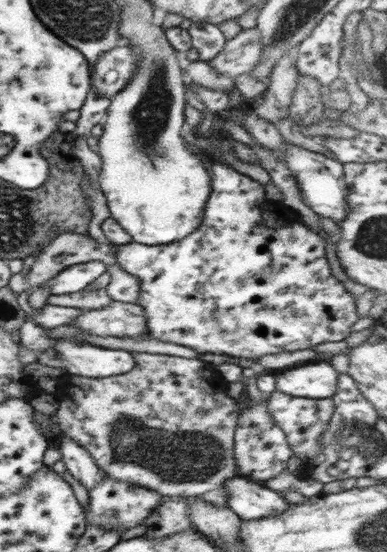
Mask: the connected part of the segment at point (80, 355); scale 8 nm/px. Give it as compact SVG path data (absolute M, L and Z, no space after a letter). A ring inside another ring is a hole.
M70 341L54 343L38 355L38 362L61 367L67 375L104 378L129 373L136 366L133 353Z

